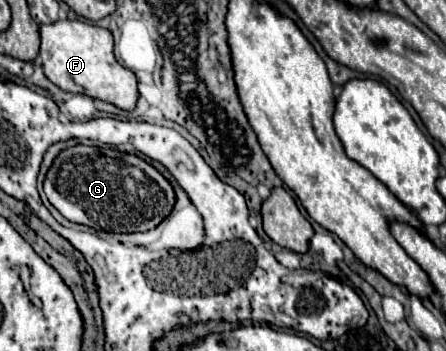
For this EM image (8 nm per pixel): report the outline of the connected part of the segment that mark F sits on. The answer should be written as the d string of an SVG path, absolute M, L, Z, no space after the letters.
M57 21L41 25L41 55L39 63L51 83L69 93L83 93L93 99L107 101L123 111L133 111L139 99L137 77L121 67L113 55L113 35L109 29L85 21Z

